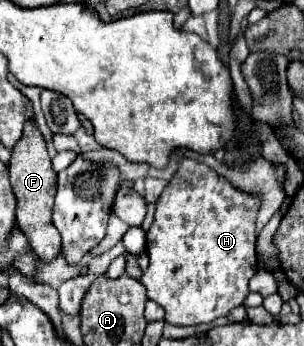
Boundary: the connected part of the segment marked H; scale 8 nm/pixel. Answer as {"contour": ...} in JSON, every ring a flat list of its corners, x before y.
{"contour":[[183,158,179,172,163,190,155,222,147,232,149,268,143,270,141,284,147,288,147,298,155,300,165,310,169,324,203,324,227,316,233,308,241,306,249,294,249,278,257,272,255,252,255,216,261,200,233,188,225,178,217,176,209,166]]}

